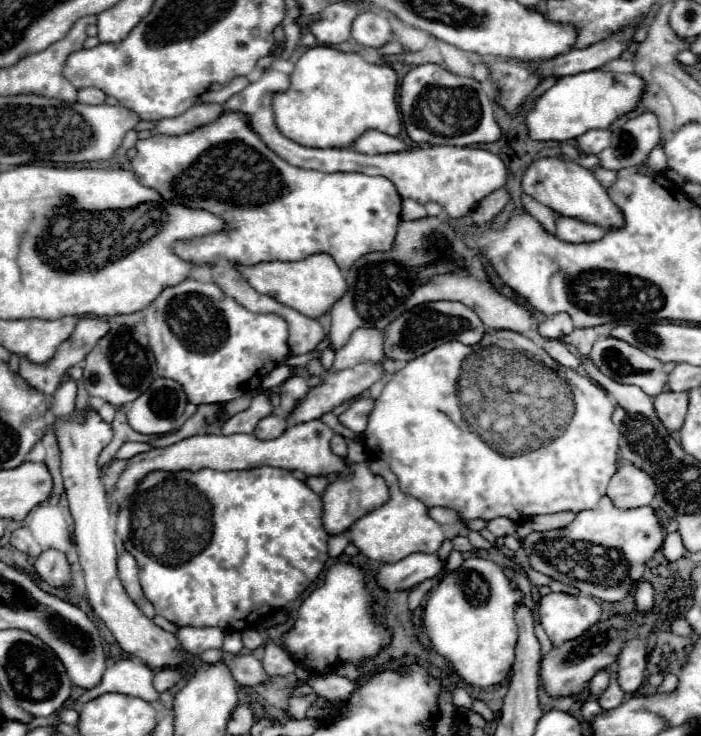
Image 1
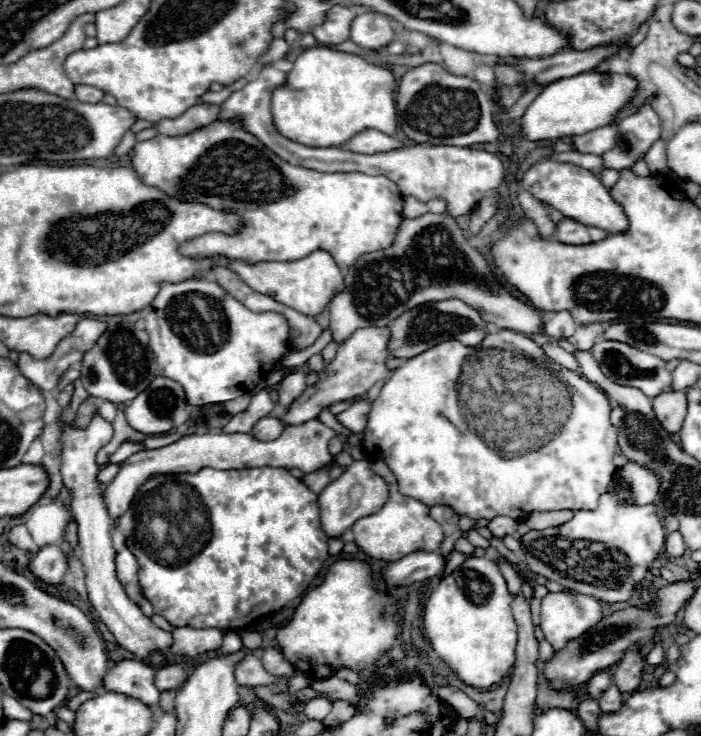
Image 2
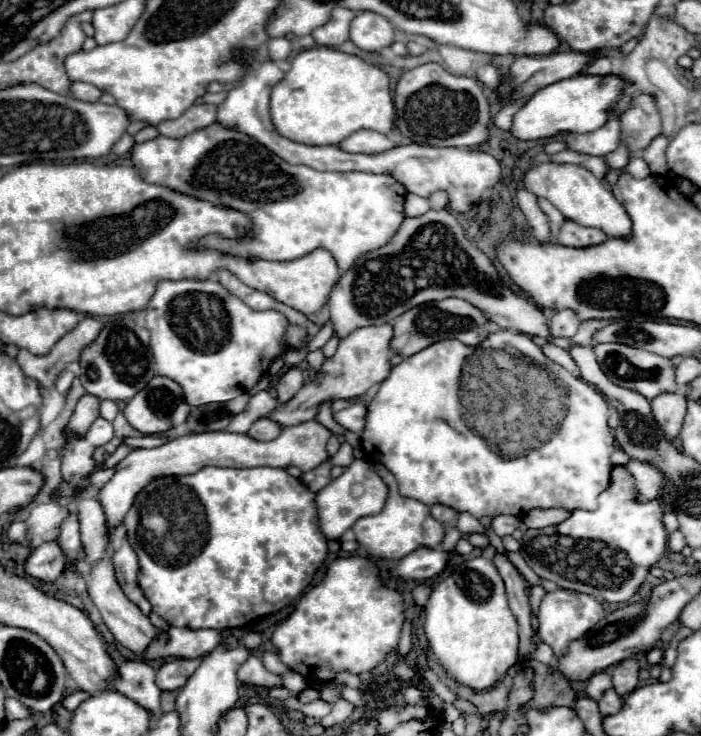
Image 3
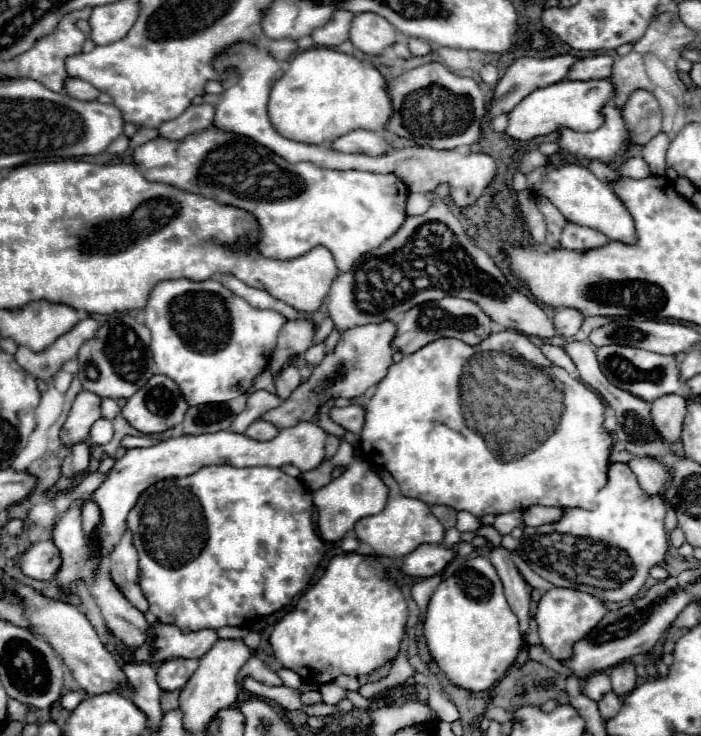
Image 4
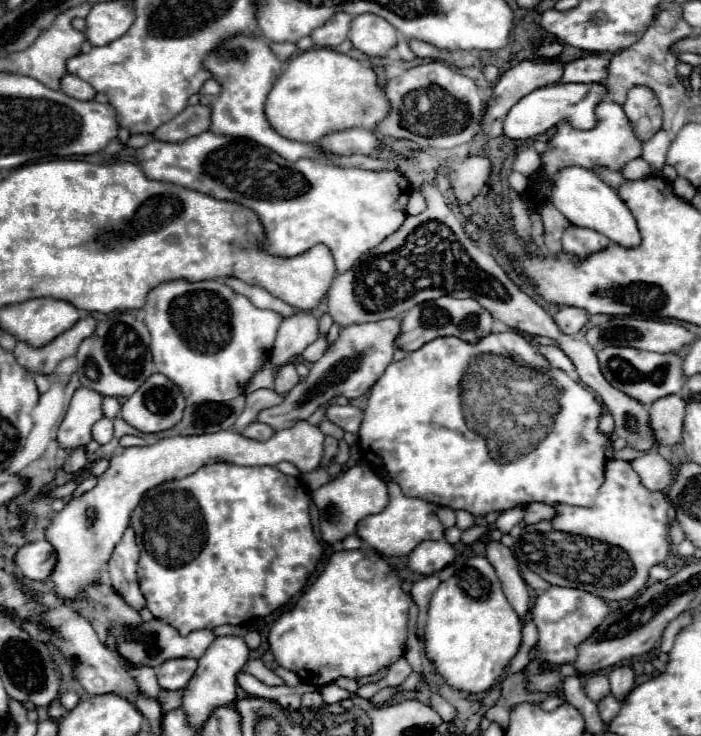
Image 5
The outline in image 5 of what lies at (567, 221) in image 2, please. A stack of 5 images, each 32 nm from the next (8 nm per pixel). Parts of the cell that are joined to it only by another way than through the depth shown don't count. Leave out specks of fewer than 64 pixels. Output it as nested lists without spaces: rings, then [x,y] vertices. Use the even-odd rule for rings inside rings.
[[[568,226],[562,234],[562,248],[576,256],[588,256],[588,252],[598,252],[600,248],[606,248],[608,244],[610,240],[604,234],[590,228]]]

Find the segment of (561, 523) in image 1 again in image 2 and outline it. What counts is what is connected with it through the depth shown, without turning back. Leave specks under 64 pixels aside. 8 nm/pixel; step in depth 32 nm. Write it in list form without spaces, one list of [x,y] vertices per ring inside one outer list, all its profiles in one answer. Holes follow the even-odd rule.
[[[560,510],[560,512],[534,512],[532,516],[526,518],[526,524],[532,530],[546,530],[546,528],[558,528],[566,524],[574,514],[570,510]]]

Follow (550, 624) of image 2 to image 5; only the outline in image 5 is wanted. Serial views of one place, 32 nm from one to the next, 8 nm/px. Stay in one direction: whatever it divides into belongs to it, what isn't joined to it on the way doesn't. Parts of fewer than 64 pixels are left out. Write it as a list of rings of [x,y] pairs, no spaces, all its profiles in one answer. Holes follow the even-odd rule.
[[[550,586],[546,592],[542,592],[536,598],[536,604],[530,612],[530,618],[534,620],[534,624],[538,626],[538,652],[540,658],[534,658],[530,662],[532,674],[530,674],[530,688],[532,690],[540,690],[540,692],[552,692],[558,688],[558,684],[562,682],[558,672],[552,674],[538,674],[538,666],[542,664],[542,660],[554,662],[554,664],[566,664],[572,662],[576,658],[576,646],[586,640],[600,624],[600,620],[604,620],[604,616],[610,612],[608,604],[604,600],[600,600],[598,596],[592,596],[590,592],[580,592],[578,588],[560,588],[560,586]]]

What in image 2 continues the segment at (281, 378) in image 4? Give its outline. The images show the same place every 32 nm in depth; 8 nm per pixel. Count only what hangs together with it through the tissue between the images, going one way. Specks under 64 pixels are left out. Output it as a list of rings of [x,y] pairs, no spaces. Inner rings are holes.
[[[294,370],[290,372],[278,386],[278,392],[280,392],[280,408],[282,410],[288,410],[290,404],[308,388],[306,384],[306,376],[304,372],[300,370]]]

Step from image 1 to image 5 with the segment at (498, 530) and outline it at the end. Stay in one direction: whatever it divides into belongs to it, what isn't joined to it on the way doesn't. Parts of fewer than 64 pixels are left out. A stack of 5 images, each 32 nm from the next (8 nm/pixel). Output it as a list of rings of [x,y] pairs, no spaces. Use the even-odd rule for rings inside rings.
[[[514,508],[514,510],[508,510],[508,512],[502,512],[496,520],[496,528],[502,532],[502,534],[508,534],[516,524],[522,522],[522,508]]]

